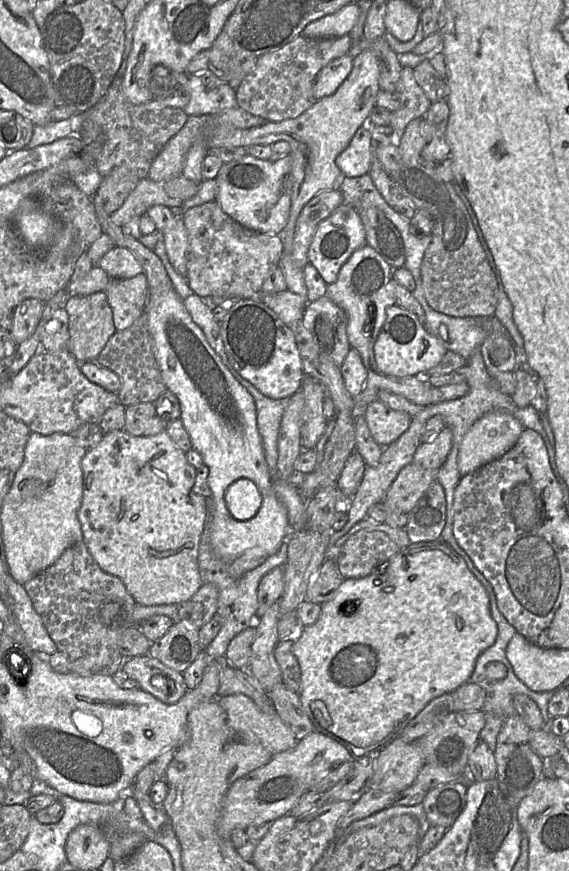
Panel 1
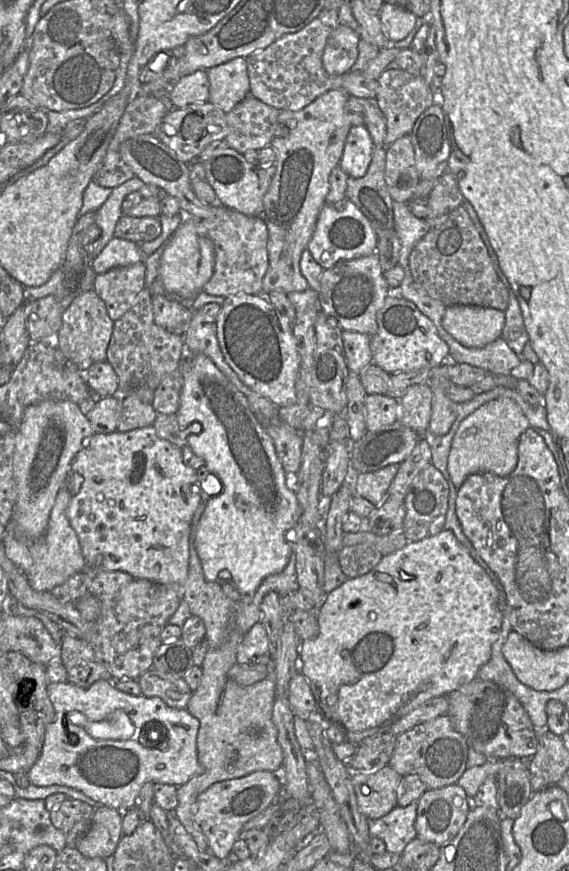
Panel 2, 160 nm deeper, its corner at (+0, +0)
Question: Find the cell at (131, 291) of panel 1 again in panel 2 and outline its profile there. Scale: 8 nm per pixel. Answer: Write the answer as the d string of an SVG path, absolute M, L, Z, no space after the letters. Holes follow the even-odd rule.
M144 262L115 267L106 273L96 275L93 289L105 303L112 321L120 319L136 303L136 298L145 288L145 276Z

